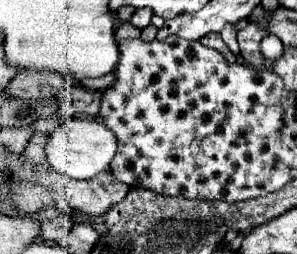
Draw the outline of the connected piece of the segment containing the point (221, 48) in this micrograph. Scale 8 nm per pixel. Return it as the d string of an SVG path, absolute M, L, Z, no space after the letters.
M210 32L208 36L204 36L204 38L200 38L200 42L204 44L204 46L208 46L208 48L214 48L214 50L218 50L218 52L222 52L224 56L226 56L226 60L230 60L230 62L236 62L236 56L232 54L232 50L224 44L224 40L222 40L222 36L220 34L216 34L216 32Z

